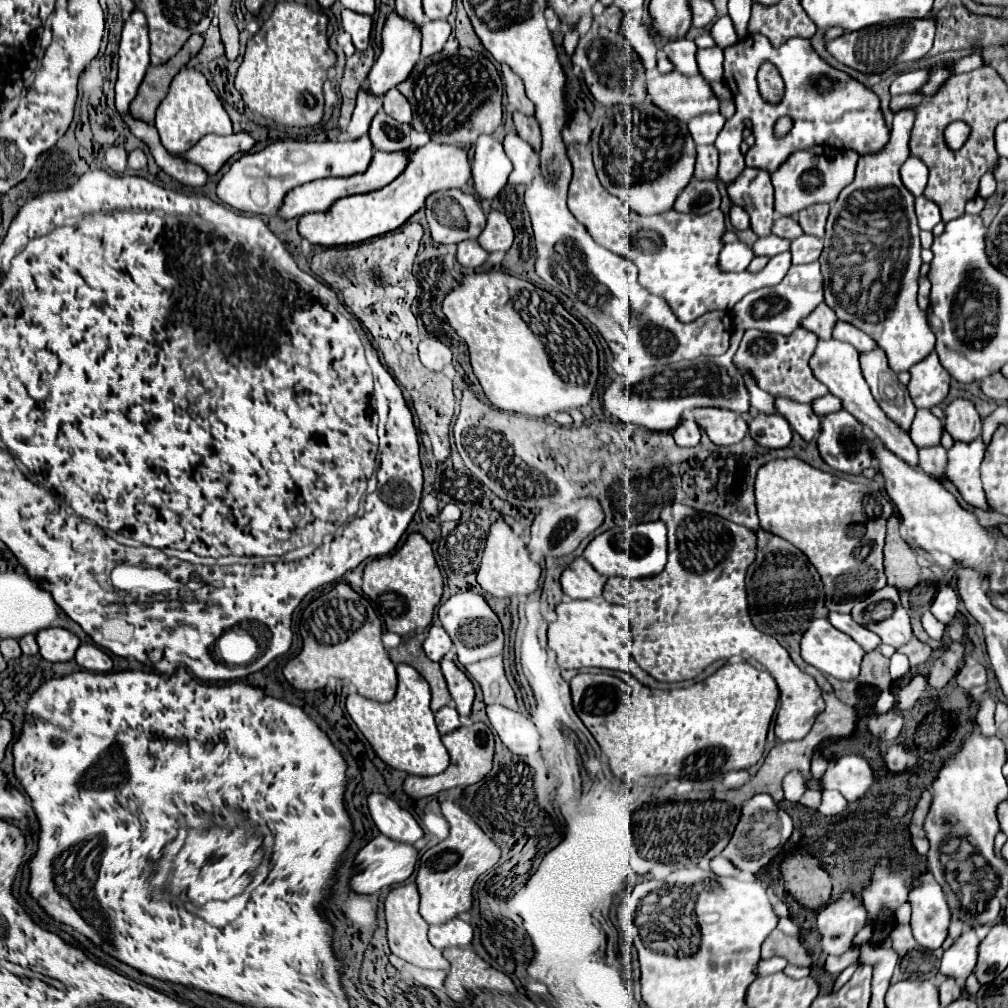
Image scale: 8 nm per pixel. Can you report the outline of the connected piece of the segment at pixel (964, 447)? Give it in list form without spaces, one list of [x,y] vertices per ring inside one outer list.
[[[974,440],[970,444],[956,442],[948,450],[948,480],[958,488],[962,498],[978,508],[988,510],[986,496],[980,482],[980,462],[984,458],[984,444],[982,440]]]

